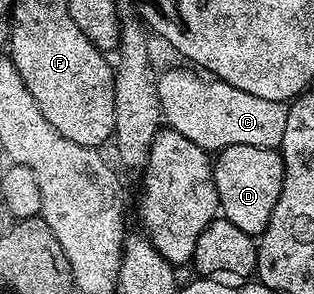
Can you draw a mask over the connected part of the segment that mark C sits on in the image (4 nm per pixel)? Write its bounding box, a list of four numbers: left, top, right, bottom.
[157,69,289,153]

